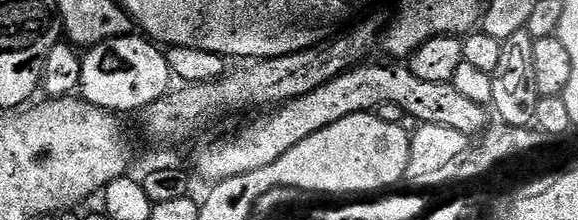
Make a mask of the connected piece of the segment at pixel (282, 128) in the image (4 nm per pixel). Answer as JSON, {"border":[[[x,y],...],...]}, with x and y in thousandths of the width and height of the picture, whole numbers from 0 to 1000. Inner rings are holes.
{"border":[[[630,286],[611,314],[599,314],[583,359],[555,377],[548,414],[521,432],[505,459],[471,491],[460,523],[448,523],[436,568],[422,577],[415,605],[388,632],[367,677],[351,677],[337,714],[337,768],[358,818],[358,832],[403,814],[431,777],[452,777],[465,741],[479,741],[493,686],[514,668],[521,632],[535,632],[548,595],[562,595],[569,559],[597,541],[604,523],[651,505],[663,473],[687,473],[706,536],[718,559],[784,577],[810,614],[834,609],[846,568],[844,500],[837,482],[817,468],[810,441],[794,427],[791,395],[780,377],[740,377],[715,341],[709,291],[670,286],[676,295],[642,295]],[[469,514],[469,518],[467,518]],[[462,527],[464,532],[455,532]],[[822,605],[822,609],[820,609]]]}

